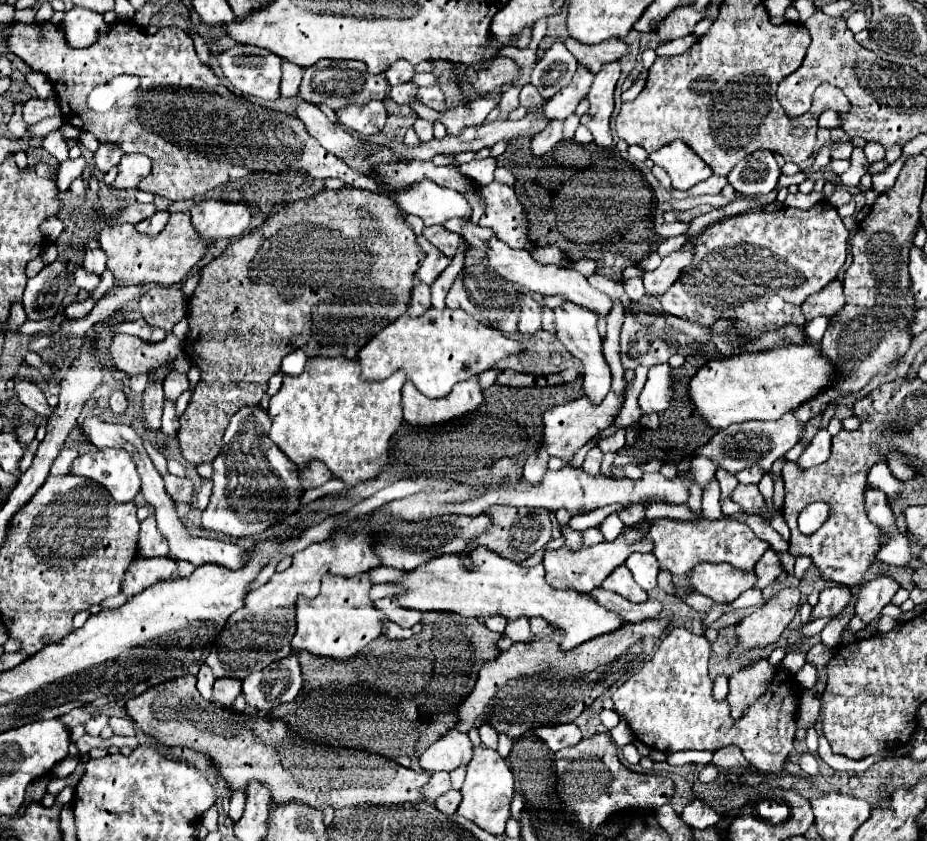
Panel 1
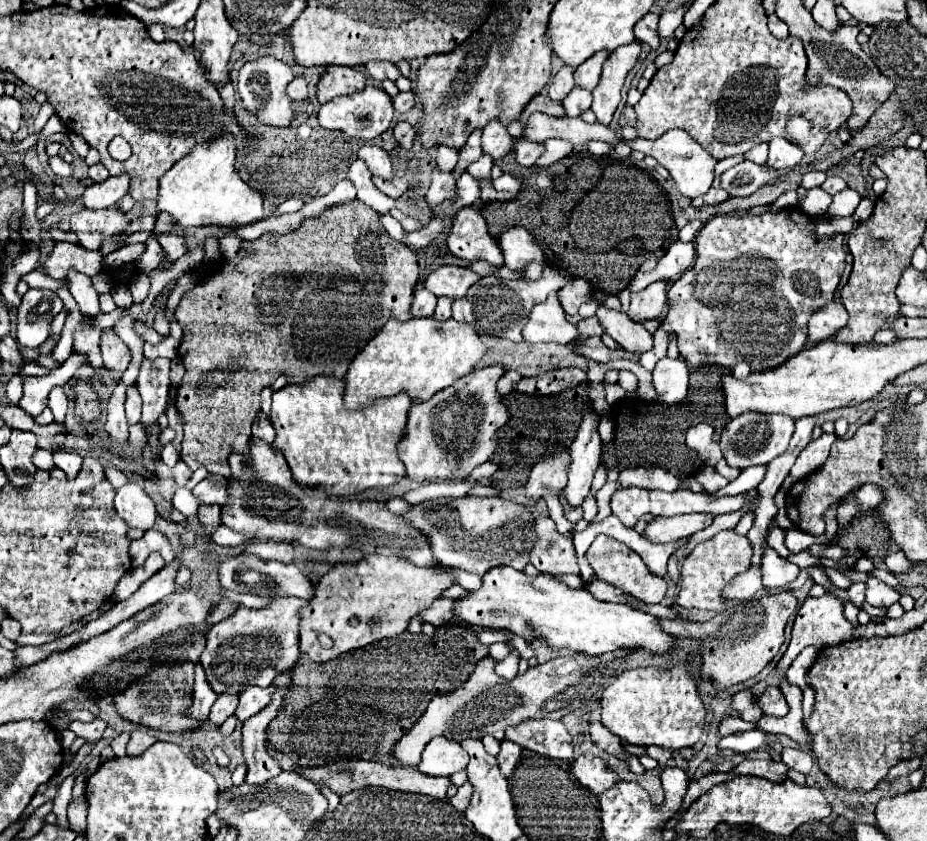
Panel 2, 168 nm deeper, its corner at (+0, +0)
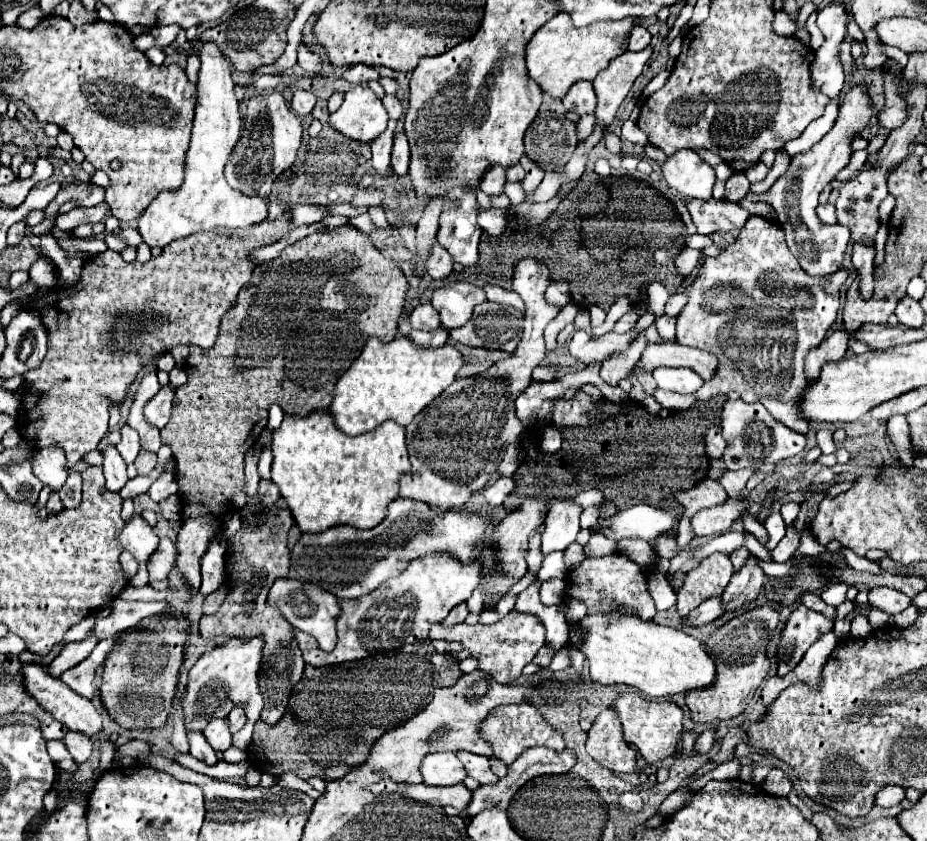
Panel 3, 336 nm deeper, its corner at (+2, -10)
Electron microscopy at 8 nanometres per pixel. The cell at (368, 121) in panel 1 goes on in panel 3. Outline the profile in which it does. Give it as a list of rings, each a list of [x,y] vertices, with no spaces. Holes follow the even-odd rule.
[[[357,85],[349,89],[345,93],[343,105],[329,117],[329,125],[335,131],[365,145],[377,139],[385,131],[387,123],[387,109],[367,85]]]

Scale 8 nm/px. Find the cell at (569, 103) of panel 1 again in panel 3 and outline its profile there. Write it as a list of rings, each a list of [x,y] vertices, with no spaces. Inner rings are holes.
[[[593,113],[581,115],[579,121],[577,121],[577,139],[579,141],[585,141],[591,135],[593,127],[595,127],[595,115]]]

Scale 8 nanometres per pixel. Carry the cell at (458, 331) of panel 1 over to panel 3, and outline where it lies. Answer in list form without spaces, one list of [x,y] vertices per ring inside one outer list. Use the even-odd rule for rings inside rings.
[[[397,335],[391,343],[383,343],[377,337],[369,339],[359,359],[337,381],[335,399],[329,411],[335,415],[337,427],[349,435],[371,431],[387,419],[409,425],[421,409],[425,409],[457,379],[457,371],[463,363],[463,353],[449,343],[435,349],[417,347],[403,335]]]

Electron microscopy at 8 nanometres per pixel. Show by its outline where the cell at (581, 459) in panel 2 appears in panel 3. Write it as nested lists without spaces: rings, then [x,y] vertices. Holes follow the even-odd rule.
[[[557,497],[551,501],[551,511],[545,519],[543,539],[541,539],[541,551],[543,555],[551,551],[565,551],[579,533],[579,515],[581,505],[577,505],[573,499]]]

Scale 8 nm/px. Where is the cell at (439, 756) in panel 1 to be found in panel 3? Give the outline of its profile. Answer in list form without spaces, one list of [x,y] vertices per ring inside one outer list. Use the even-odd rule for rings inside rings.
[[[429,753],[421,763],[421,775],[425,785],[457,785],[467,773],[455,753]]]

